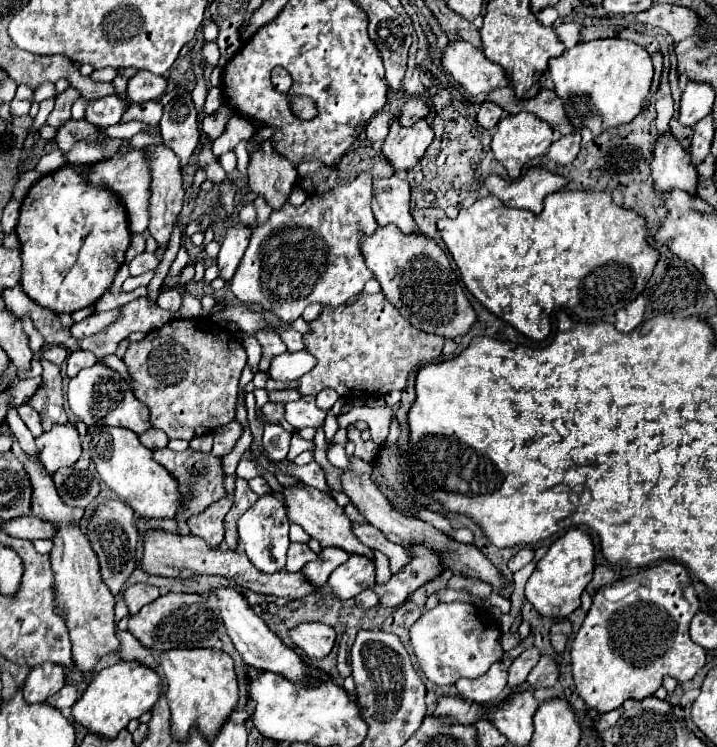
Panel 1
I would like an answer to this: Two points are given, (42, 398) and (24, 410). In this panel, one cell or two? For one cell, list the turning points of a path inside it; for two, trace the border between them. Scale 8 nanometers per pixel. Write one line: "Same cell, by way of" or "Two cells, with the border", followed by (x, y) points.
Two cells, with the border (26, 404), (33, 407), (33, 409), (35, 409), (35, 411), (39, 413), (40, 420), (42, 421), (42, 428), (44, 429), (44, 431)

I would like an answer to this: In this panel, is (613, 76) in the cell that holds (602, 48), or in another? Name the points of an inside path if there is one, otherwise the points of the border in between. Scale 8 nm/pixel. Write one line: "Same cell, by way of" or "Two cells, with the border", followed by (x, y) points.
Same cell, by way of (615, 70)

